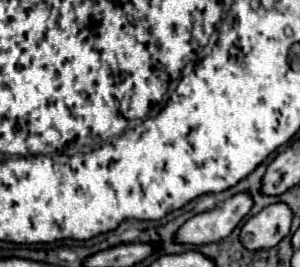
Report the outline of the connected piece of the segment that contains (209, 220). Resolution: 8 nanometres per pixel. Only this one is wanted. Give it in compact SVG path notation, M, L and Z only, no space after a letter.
M237 192L235 196L227 198L221 208L217 206L187 220L177 232L177 242L183 244L219 242L233 232L233 228L249 214L251 208L253 208L251 194Z

